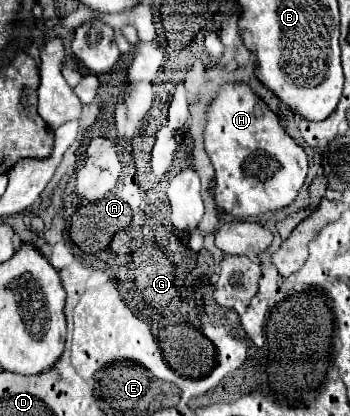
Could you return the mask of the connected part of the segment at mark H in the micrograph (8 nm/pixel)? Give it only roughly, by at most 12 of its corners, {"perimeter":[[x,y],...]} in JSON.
{"perimeter":[[246,84],[208,106],[214,200],[242,220],[296,200],[306,152]]}

